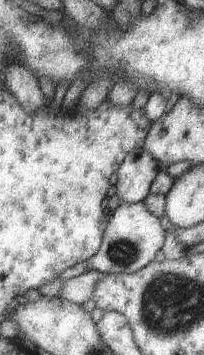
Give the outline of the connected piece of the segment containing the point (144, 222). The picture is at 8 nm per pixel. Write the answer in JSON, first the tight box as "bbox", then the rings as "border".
{"bbox":[59,200,166,280],"border":[[[143,200],[136,203],[122,202],[113,212],[108,213],[107,226],[100,249],[91,258],[68,268],[59,278],[69,280],[90,270],[98,270],[112,275],[133,274],[154,261],[158,251],[164,247],[165,237],[166,230],[162,228],[160,220],[148,211]]]}

